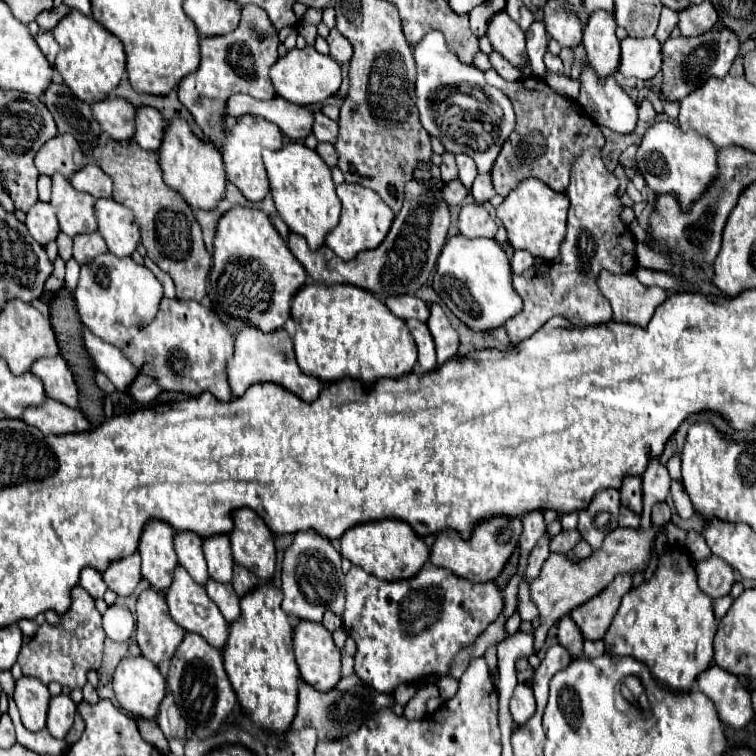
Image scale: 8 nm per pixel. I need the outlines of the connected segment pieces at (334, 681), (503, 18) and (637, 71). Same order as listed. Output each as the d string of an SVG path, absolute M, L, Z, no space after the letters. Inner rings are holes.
M300 621L294 629L294 655L300 677L318 691L338 685L340 649L332 641L332 633L322 623Z
M506 11L496 13L488 23L488 39L496 53L500 53L516 69L522 69L528 61L524 31L508 17Z
M626 37L620 45L622 45L622 61L618 73L622 73L624 77L636 77L648 81L656 77L656 73L662 69L662 45L656 37Z

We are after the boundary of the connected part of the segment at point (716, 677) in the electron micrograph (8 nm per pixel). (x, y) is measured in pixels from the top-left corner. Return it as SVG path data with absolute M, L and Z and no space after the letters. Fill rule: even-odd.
M712 665L698 677L700 691L716 705L720 721L732 729L742 729L754 719L750 693L740 685L738 677Z

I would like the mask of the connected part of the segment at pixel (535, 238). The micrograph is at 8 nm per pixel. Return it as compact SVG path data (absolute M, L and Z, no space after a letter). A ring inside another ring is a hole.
M538 179L522 181L514 193L510 193L502 205L496 209L496 217L508 231L508 241L514 249L526 249L534 257L544 257L552 261L560 253L560 243L566 237L566 215L570 201L566 193L552 191L546 183Z

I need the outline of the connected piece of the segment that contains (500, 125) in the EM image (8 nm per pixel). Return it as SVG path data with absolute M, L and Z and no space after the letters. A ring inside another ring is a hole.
M436 29L426 33L426 37L422 41L418 41L418 45L410 47L414 53L414 61L416 61L416 97L418 97L418 119L422 123L422 127L428 131L428 135L440 139L440 143L450 151L450 153L466 153L474 159L478 173L488 173L492 169L494 159L498 157L498 151L502 147L502 143L506 141L506 137L514 131L514 111L512 111L512 103L498 91L498 89L488 89L484 77L484 73L480 73L476 67L472 65L464 65L460 63L454 53L448 51L446 41L442 37L442 33L438 33ZM452 83L466 83L470 87L478 87L482 89L488 99L498 105L502 109L502 119L490 123L486 119L486 115L480 115L476 107L464 107L458 103L450 103L448 105L448 97L442 99L442 89L450 87ZM484 125L494 125L494 129L486 129Z

